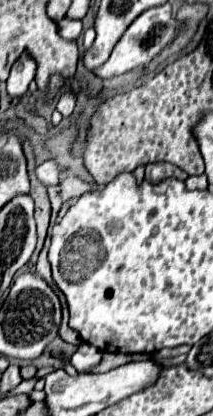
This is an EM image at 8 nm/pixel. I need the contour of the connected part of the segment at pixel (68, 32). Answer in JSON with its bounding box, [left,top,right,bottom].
[57,19,83,41]

